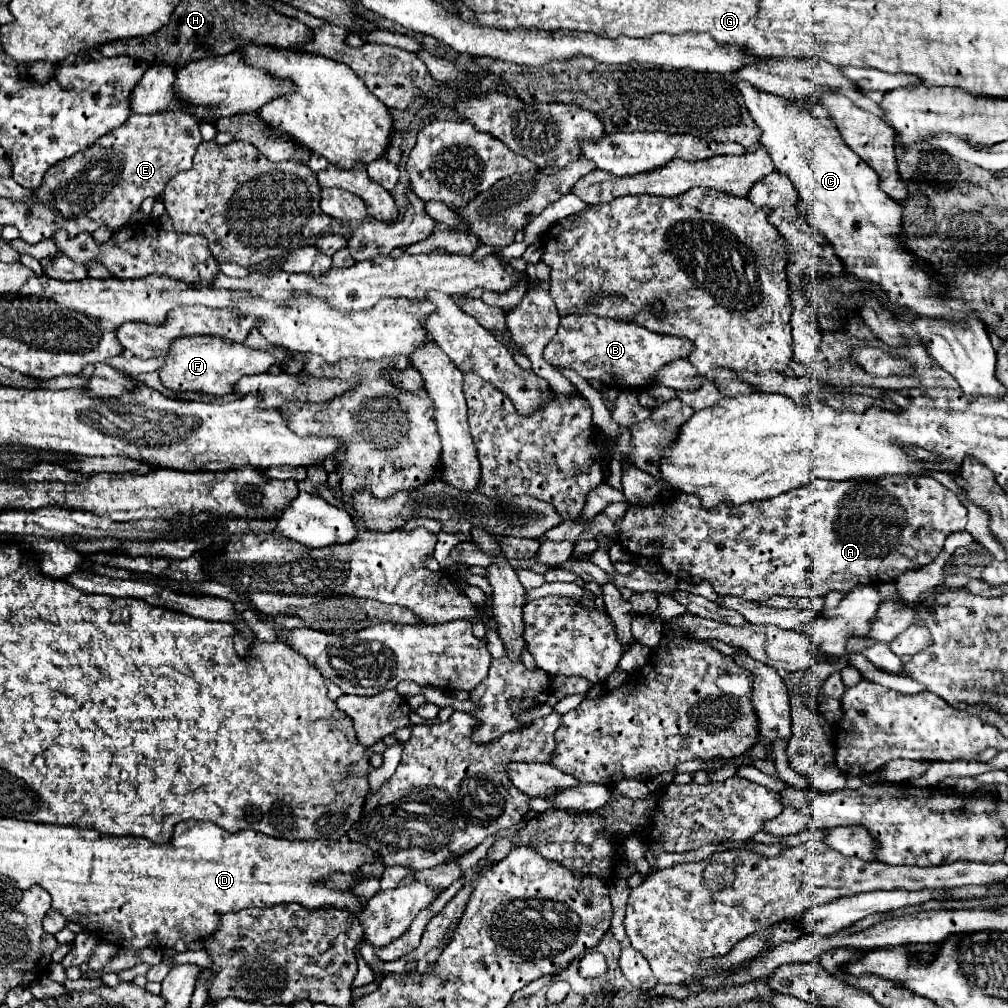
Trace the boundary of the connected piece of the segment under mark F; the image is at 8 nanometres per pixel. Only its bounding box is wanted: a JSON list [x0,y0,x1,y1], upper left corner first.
[160,336,280,396]

